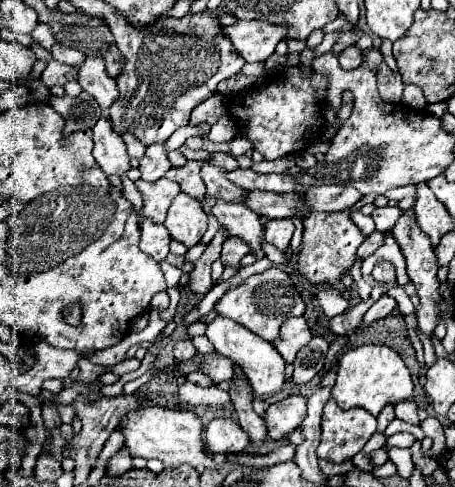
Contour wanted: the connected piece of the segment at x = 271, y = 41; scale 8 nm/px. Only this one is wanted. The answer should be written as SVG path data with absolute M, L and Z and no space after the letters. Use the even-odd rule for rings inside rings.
M236 21L220 27L220 33L232 41L236 51L248 61L266 61L274 53L278 41L282 41L286 29L268 25L266 21Z

